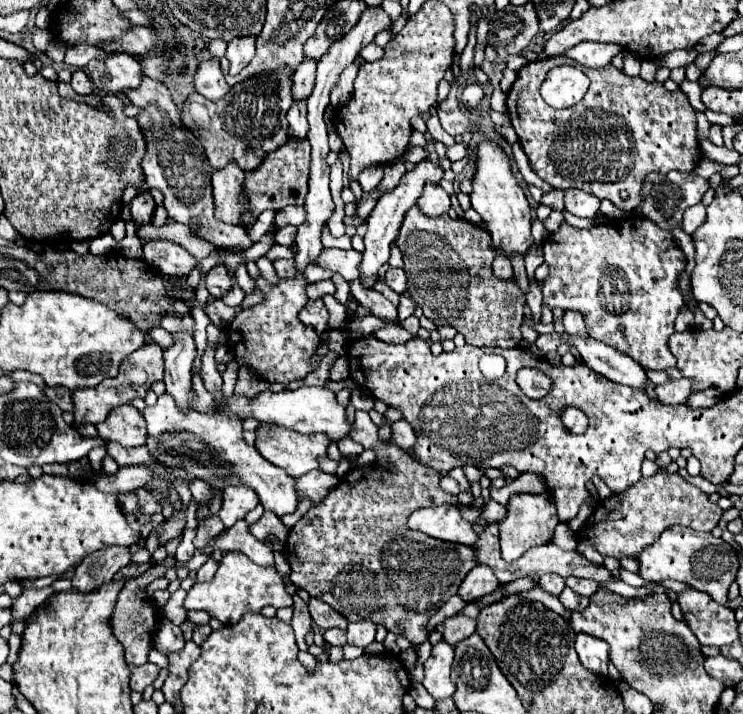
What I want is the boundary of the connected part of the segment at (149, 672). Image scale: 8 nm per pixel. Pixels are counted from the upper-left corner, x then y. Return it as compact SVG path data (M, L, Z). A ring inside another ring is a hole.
M147 662L143 666L129 666L129 670L131 670L131 682L129 684L131 684L131 690L135 690L135 692L143 692L159 676L159 668L151 662Z

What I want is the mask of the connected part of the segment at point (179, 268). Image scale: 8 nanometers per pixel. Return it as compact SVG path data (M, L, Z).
M149 240L143 246L143 260L171 276L189 274L195 266L195 258L185 248L169 240Z

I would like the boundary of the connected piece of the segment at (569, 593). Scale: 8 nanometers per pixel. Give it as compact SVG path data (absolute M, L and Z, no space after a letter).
M565 586L565 590L559 594L559 600L561 604L567 608L567 610L585 610L589 606L589 598L585 596L579 596L577 592L573 592L569 586Z

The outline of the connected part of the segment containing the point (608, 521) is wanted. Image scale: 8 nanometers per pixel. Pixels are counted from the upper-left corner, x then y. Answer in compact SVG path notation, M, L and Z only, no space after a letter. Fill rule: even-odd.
M659 470L651 478L641 478L623 494L613 494L611 498L599 502L579 534L593 540L595 548L603 556L613 556L617 560L621 556L637 559L641 548L653 544L669 526L679 524L693 530L711 532L717 526L721 514L723 510L715 502L711 502L705 492L687 484L685 480L681 484L675 476Z

